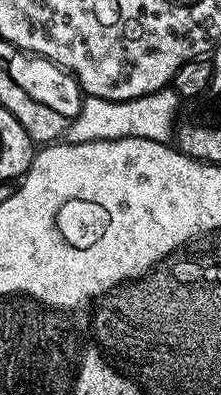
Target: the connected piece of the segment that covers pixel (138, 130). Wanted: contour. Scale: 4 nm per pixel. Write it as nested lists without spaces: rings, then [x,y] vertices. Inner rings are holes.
[[[172,88],[157,90],[140,96],[136,100],[113,102],[87,97],[75,118],[69,119],[65,141],[68,142],[110,142],[114,138],[143,138],[153,142],[171,141],[176,130],[176,119],[180,99]]]

